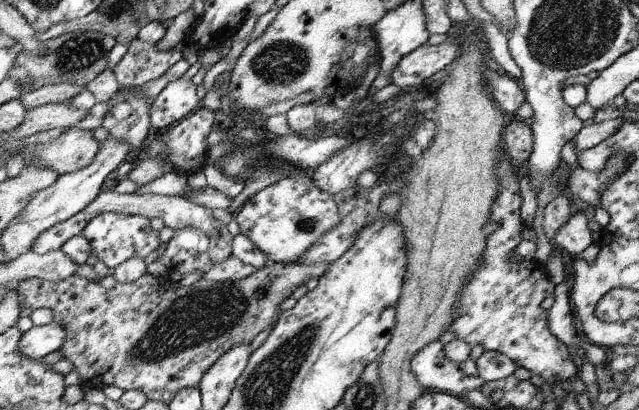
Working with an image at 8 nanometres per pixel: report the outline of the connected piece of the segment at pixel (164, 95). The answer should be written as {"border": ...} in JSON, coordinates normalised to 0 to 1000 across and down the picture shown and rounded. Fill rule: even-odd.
{"border":[[[277,193],[263,200],[239,239],[232,263],[236,327],[268,310],[293,283],[316,246],[305,229],[296,195]]]}

